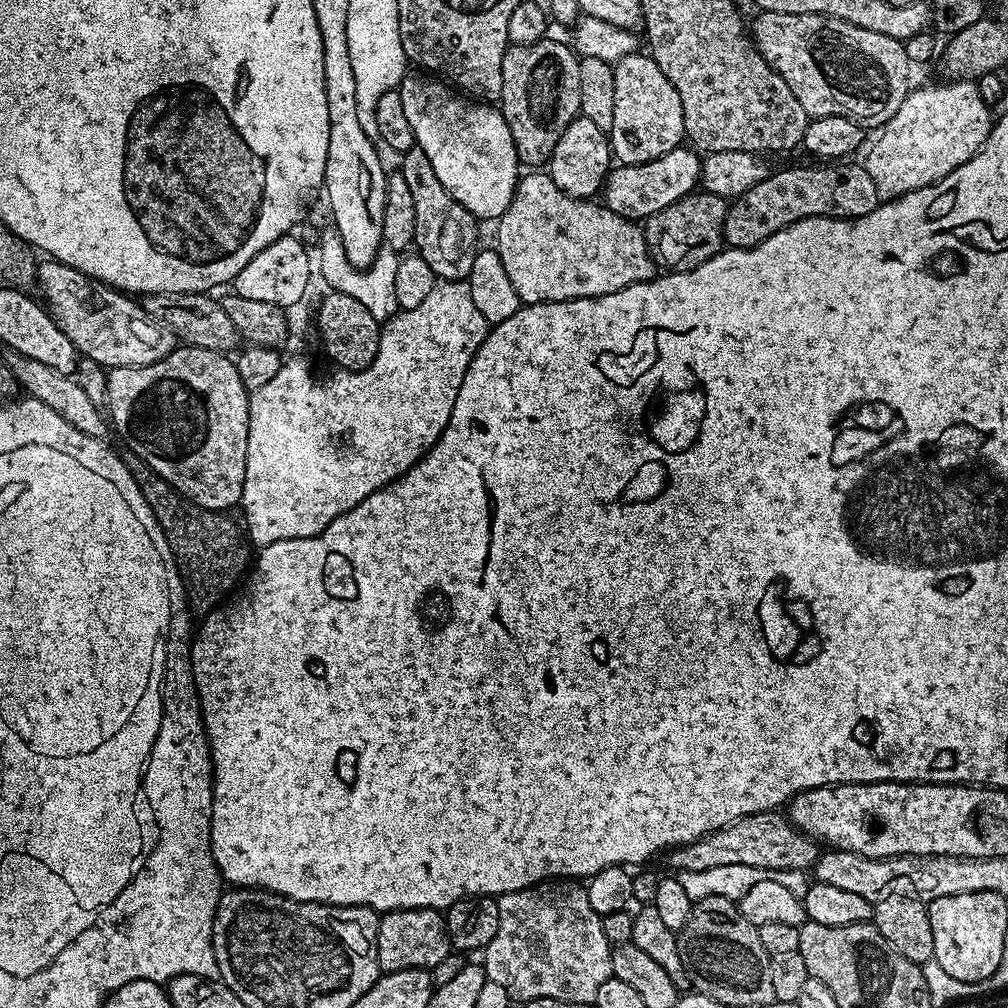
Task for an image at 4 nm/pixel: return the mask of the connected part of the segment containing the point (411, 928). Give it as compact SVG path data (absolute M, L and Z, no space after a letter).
M411 908L386 912L381 915L378 926L378 962L381 973L427 968L431 970L453 951L448 937L445 913L435 908Z

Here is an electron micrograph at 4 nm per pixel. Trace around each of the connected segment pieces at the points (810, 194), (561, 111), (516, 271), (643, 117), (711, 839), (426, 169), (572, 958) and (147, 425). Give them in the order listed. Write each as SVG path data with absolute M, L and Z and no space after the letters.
M808 162L805 168L784 168L773 176L757 179L756 185L746 194L737 196L727 205L724 224L724 244L729 248L757 248L770 234L789 228L794 222L808 216L836 216L840 220L853 220L870 214L882 203L870 174L866 174L863 163L852 162Z
M545 38L533 44L513 44L508 47L502 58L502 94L498 107L506 118L506 126L510 126L516 153L521 165L524 166L547 165L548 159L554 154L554 146L558 146L558 138L562 138L562 130L566 130L572 119L580 115L578 98L580 62L577 53L567 43L559 44L552 39Z
M532 170L527 174L521 175L516 182L516 193L512 196L510 206L495 221L496 243L494 249L499 254L502 267L506 270L506 275L510 278L510 283L517 291L521 305L530 304L553 304L559 300L581 300L582 298L594 298L595 296L605 296L606 294L614 294L618 290L622 290L631 284L641 284L647 280L653 279L658 272L658 264L649 252L647 240L644 237L643 227L635 220L627 220L618 214L614 214L609 208L604 207L603 203L597 202L595 199L579 200L576 196L566 194L562 190L558 190L558 186L554 186L554 182L548 177L547 171Z
M640 50L615 61L614 126L610 133L613 157L621 164L645 164L681 147L684 139L682 98L670 86L670 78L658 70L658 62Z
M783 811L759 812L738 818L733 824L727 824L724 828L714 830L702 838L695 840L693 844L679 844L667 853L668 864L677 873L684 871L711 870L718 866L752 866L761 868L767 874L778 871L805 871L811 869L820 857L821 849L817 841L813 840L802 830L798 830L788 819Z
M418 147L399 157L398 171L406 178L410 191L414 197L414 218L416 219L415 251L422 258L426 258L426 266L434 270L440 280L467 281L478 251L476 239L480 232L475 216L466 210L450 195L446 186L438 182L438 174L434 174L434 166L430 166L430 158Z
M553 878L517 892L507 892L496 900L498 934L482 950L482 967L487 980L498 982L513 1001L534 998L558 998L566 1002L595 1005L598 989L612 974L612 949L602 934L600 915L590 906L587 887L572 878Z
M176 346L166 358L154 362L150 366L122 366L121 368L107 369L108 381L106 382L106 412L110 417L111 427L114 432L124 439L127 451L133 456L142 458L154 474L158 474L176 492L181 492L192 504L199 508L208 508L211 512L224 512L241 503L244 498L244 483L246 482L246 446L248 445L248 398L249 390L242 386L242 378L238 378L235 359L231 355L205 348L191 346Z

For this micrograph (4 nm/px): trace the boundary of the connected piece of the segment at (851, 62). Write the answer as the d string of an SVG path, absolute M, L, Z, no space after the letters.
M763 10L755 14L756 21L750 24L753 44L762 58L766 58L768 65L786 78L786 86L794 90L794 98L802 102L802 110L806 110L810 118L841 116L850 118L865 129L876 130L896 113L898 106L902 106L907 98L913 83L914 64L906 56L905 41L886 38L886 34L878 34L875 30L854 26L854 22L842 22L842 18L822 14L782 14Z

